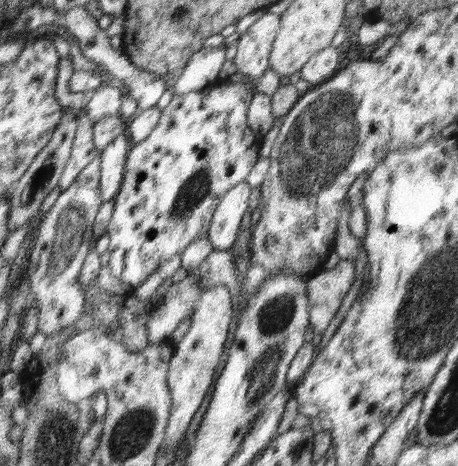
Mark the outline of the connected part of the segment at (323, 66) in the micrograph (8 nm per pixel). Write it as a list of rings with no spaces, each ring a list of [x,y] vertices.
[[[330,45],[311,56],[300,69],[300,79],[305,80],[310,85],[319,85],[329,79],[338,68],[340,49]]]

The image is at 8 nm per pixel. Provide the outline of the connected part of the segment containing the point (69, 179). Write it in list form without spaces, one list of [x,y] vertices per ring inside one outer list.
[[[86,106],[82,107],[78,114],[78,129],[73,141],[71,156],[57,184],[62,191],[76,180],[76,177],[88,164],[91,164],[92,160],[99,157],[98,149],[94,147],[93,142],[93,123],[86,116]]]

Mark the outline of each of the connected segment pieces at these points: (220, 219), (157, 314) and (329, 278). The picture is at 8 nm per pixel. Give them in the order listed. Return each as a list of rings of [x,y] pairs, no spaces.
[[[244,180],[220,199],[207,234],[215,250],[228,251],[238,238],[242,218],[249,210],[250,189]]]
[[[188,274],[184,280],[173,283],[166,291],[164,303],[154,311],[154,314],[149,316],[149,320],[146,323],[149,344],[158,344],[171,339],[170,335],[178,328],[178,324],[193,314],[193,310],[197,306],[202,293],[203,290],[194,275]]]
[[[340,259],[334,268],[323,268],[308,278],[309,324],[314,326],[314,332],[328,328],[355,279],[354,267],[354,260]]]

